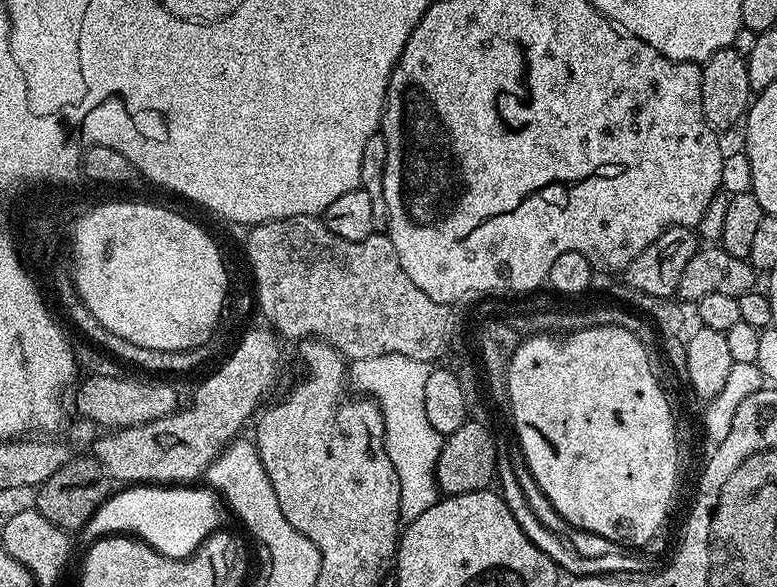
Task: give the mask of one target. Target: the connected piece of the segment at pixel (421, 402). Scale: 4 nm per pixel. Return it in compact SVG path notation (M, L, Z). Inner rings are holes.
M398 354L362 358L350 364L351 383L376 401L384 419L384 449L398 474L400 518L404 522L418 518L418 514L434 506L438 499L436 463L445 437L430 428L430 421L426 419L426 378L431 373L429 361Z

